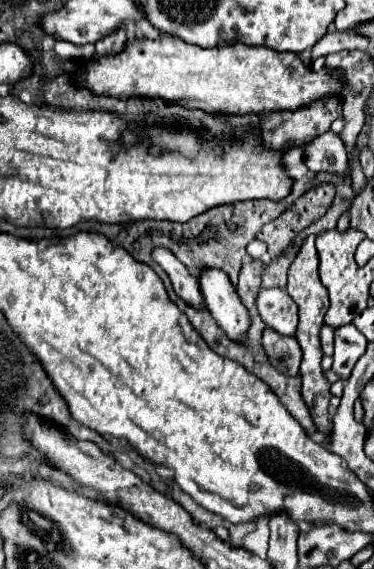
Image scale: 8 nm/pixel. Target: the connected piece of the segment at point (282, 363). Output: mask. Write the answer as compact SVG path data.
M265 329L263 347L277 371L283 371L285 375L299 375L301 351L295 337L285 337L273 329Z

